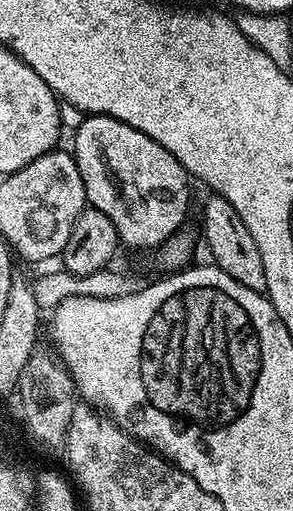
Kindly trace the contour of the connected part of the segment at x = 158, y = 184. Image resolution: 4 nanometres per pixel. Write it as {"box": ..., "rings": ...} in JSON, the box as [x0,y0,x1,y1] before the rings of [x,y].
{"box":[74,115,190,250],"rings":[[[89,115],[76,128],[76,148],[74,155],[78,170],[81,171],[82,182],[85,183],[87,203],[106,214],[114,224],[119,243],[125,248],[149,248],[155,250],[166,238],[185,227],[188,216],[188,184],[190,177],[187,170],[154,138],[142,134],[142,130],[134,130],[134,126],[126,126],[126,122],[118,122],[113,116]]]}

